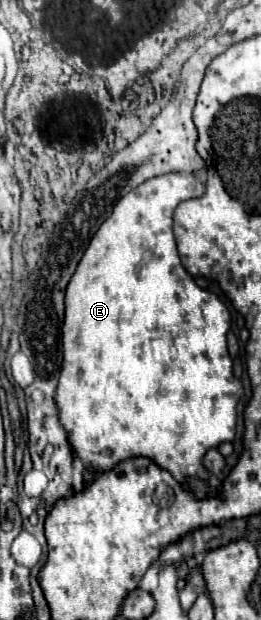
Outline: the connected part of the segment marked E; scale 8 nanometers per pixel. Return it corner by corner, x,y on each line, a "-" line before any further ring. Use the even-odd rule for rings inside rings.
171,172
157,178
151,178
143,184
139,184
135,190
125,194
113,208
113,214
101,224
97,234
93,236
89,248
85,250
69,286
65,292
65,322
63,322
63,366
59,376
59,386
55,392
55,402
59,408
59,420
63,428
69,432
69,442
73,446
73,452
81,458
81,462
89,468
97,470
109,470
117,462
131,458
131,456
147,456
153,462
157,462
161,468
169,470
177,480
185,480
185,476
199,476
205,478
207,472
201,464
203,454
209,448
219,446
221,442
231,442
235,438
235,422
237,422
237,402
243,392
241,382
233,376
233,364
231,356
227,352
227,330
231,324
231,316
227,306
213,294
195,284
195,280
187,274
183,268
175,238
173,238
173,212
179,206
179,202
189,198
199,198
205,192
205,184
197,180
195,174
187,172

